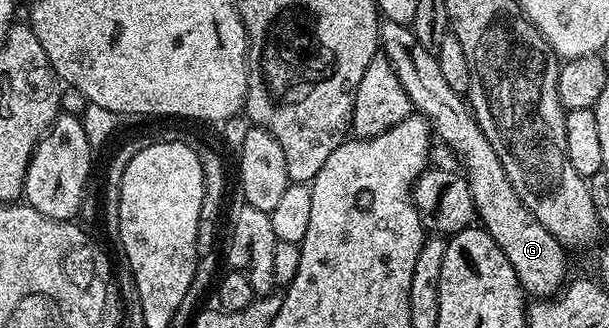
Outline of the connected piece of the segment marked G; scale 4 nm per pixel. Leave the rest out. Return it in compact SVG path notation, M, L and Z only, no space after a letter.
M380 22L379 46L382 54L386 55L387 60L393 65L412 108L430 122L431 130L437 136L438 142L447 144L455 152L458 162L462 166L463 163L467 166L465 178L473 193L478 222L483 230L489 233L489 237L493 237L493 241L497 241L497 249L501 249L501 253L505 253L505 257L509 257L509 265L513 265L524 292L532 300L550 299L551 296L559 294L569 279L569 274L567 275L568 252L563 244L557 241L557 237L553 237L553 233L549 233L549 229L545 229L545 225L541 225L541 221L537 221L537 217L533 217L533 213L529 213L529 209L525 209L517 189L513 189L513 185L505 173L505 165L501 165L501 157L497 157L497 149L493 149L493 145L489 145L481 125L471 114L470 106L465 102L464 96L453 93L453 89L446 83L445 77L441 77L441 65L437 65L434 54L423 48L421 41L417 41L415 32L405 23Z

